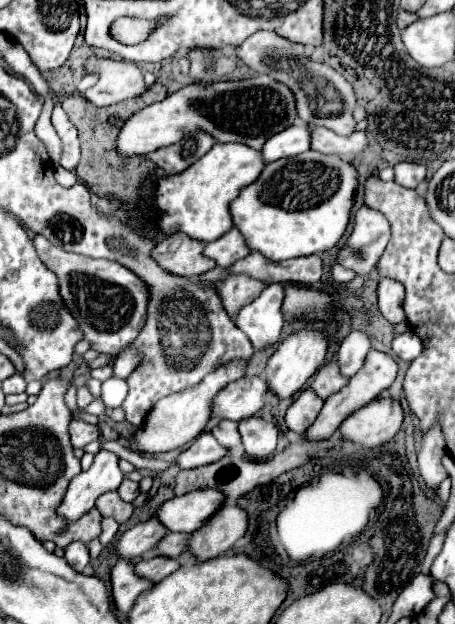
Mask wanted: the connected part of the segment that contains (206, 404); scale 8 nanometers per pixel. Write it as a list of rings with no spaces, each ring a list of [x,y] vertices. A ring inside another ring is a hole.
[[[232,360],[228,364],[222,364],[220,368],[216,368],[214,372],[210,372],[200,384],[166,396],[162,398],[148,414],[144,426],[138,430],[136,438],[132,440],[132,448],[134,450],[142,450],[142,452],[168,452],[168,450],[176,450],[188,442],[192,442],[196,436],[200,436],[200,432],[206,428],[210,416],[212,416],[212,402],[216,398],[216,394],[226,388],[230,382],[242,378],[246,374],[246,362],[244,360]]]

